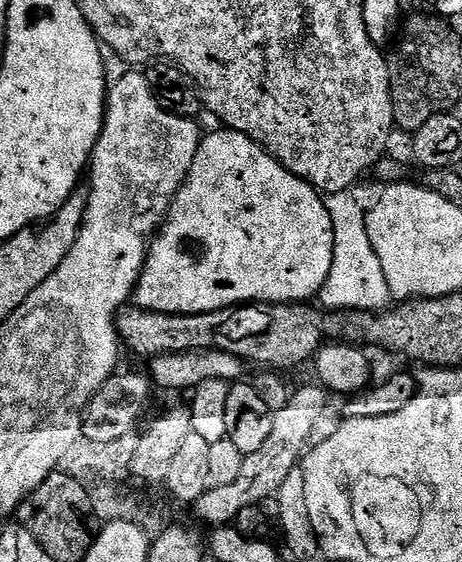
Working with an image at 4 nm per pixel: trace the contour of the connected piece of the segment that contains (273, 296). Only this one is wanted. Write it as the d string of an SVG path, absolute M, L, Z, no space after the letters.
M218 129L212 135L204 134L199 140L197 157L193 157L193 165L185 177L167 218L163 220L157 234L152 238L147 252L147 260L135 287L134 306L144 307L157 313L170 315L200 315L210 311L220 311L226 307L237 307L240 303L302 303L314 300L319 290L329 277L329 269L333 269L333 221L329 217L329 209L324 196L310 187L304 179L298 179L293 173L286 171L268 151L258 147L249 137L239 131Z

